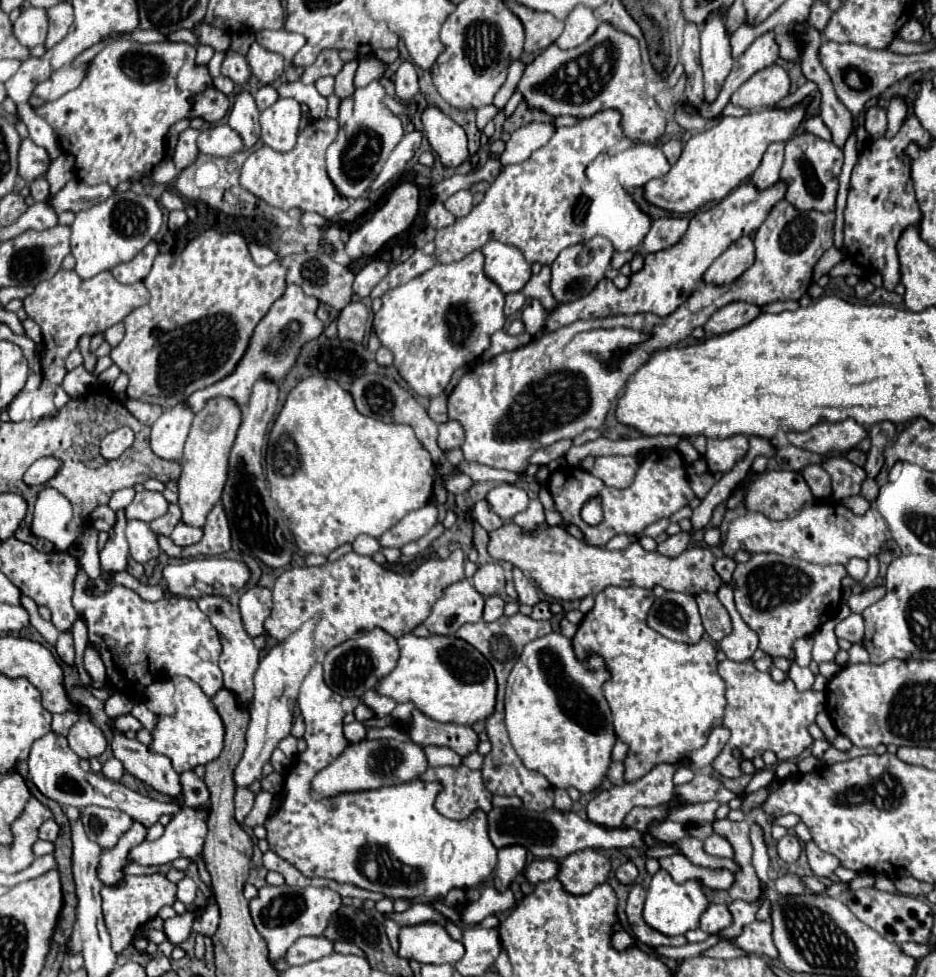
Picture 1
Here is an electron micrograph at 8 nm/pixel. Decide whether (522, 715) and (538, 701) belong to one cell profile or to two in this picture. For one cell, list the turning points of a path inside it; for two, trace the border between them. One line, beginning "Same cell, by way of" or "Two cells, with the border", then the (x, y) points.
Same cell, by way of (530, 709)

